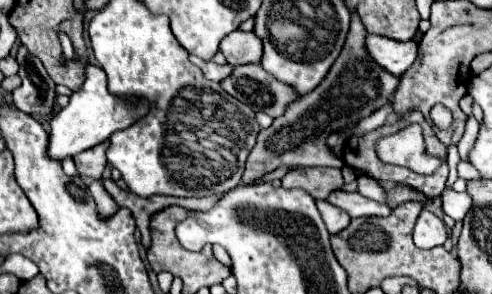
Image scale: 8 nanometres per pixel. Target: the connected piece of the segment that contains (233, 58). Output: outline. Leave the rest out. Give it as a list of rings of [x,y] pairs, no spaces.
[[[234,30],[220,42],[220,52],[226,56],[228,64],[232,66],[260,62],[262,42],[254,32]]]

